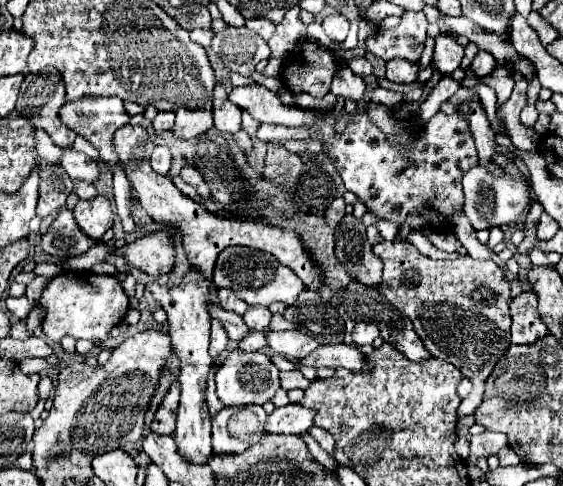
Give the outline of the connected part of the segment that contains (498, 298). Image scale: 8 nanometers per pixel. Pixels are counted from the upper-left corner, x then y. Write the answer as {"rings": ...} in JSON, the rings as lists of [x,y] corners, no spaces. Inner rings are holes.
{"rings":[[[384,240],[372,249],[383,263],[380,292],[412,319],[414,331],[432,357],[452,363],[472,381],[472,391],[460,403],[458,413],[474,413],[484,395],[484,383],[492,367],[510,347],[512,295],[504,271],[492,259],[476,261],[472,257],[460,257],[454,261],[434,261],[408,241]]]}

